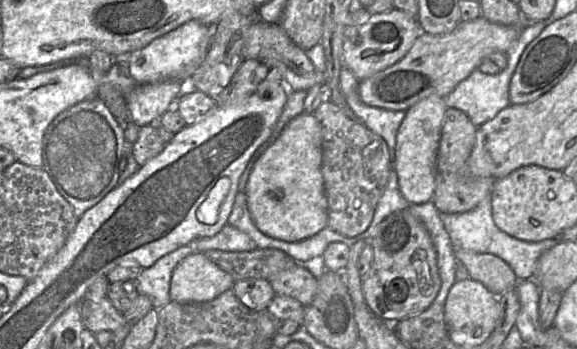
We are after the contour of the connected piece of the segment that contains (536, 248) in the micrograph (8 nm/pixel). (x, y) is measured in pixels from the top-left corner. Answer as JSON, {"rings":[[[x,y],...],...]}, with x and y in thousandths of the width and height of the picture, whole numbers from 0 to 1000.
{"rings":[[[853,553],[821,599],[804,610],[763,613],[769,650],[789,711],[823,725],[847,725],[867,736],[887,768],[901,805],[929,802],[932,745],[936,734],[960,708],[971,682],[946,685],[934,693],[913,693],[891,682],[868,662],[853,619]]]}

